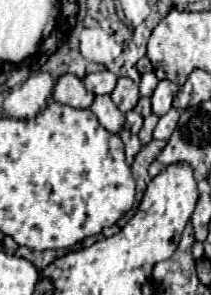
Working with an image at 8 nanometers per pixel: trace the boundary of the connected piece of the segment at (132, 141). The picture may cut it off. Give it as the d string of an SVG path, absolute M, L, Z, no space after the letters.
M121 130L121 132L119 132L119 136L121 136L123 144L125 144L125 154L127 154L127 162L131 164L131 162L133 162L133 158L137 156L137 152L141 150L141 142L139 142L139 138L137 138L135 134L131 134L129 130Z

